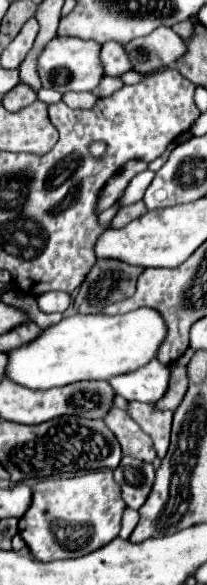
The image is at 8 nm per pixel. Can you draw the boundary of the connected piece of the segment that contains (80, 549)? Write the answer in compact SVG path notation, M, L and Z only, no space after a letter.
M98 470L98 472L90 472L84 476L76 476L76 478L40 480L34 486L34 496L32 496L30 508L20 518L20 536L28 544L30 552L40 562L52 562L52 560L62 560L62 558L78 558L78 556L86 556L86 554L106 546L108 542L112 542L118 536L124 510L126 510L126 504L120 496L118 484L112 478L112 470Z

